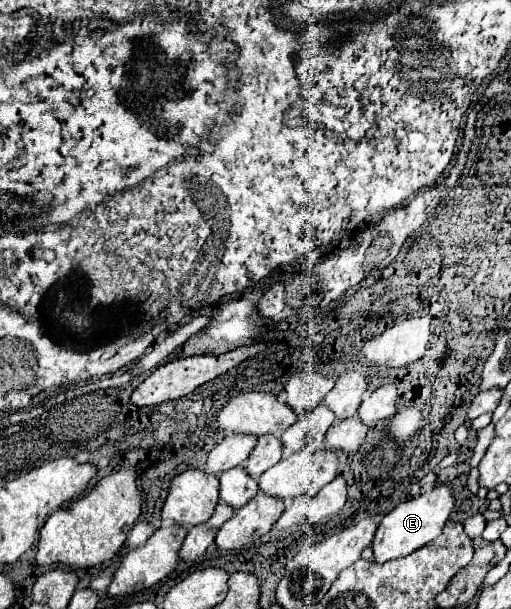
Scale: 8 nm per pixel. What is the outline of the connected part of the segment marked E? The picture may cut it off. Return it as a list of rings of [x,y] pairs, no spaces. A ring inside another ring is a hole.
[[[449,482],[437,484],[437,486],[433,486],[433,490],[421,494],[421,496],[415,496],[407,502],[401,502],[395,510],[391,510],[381,520],[381,524],[375,532],[375,538],[373,538],[375,562],[383,564],[387,560],[409,556],[411,552],[419,550],[421,546],[431,542],[433,538],[437,538],[443,532],[443,526],[447,526],[447,522],[451,520],[455,504],[457,504],[457,498],[455,498]]]

